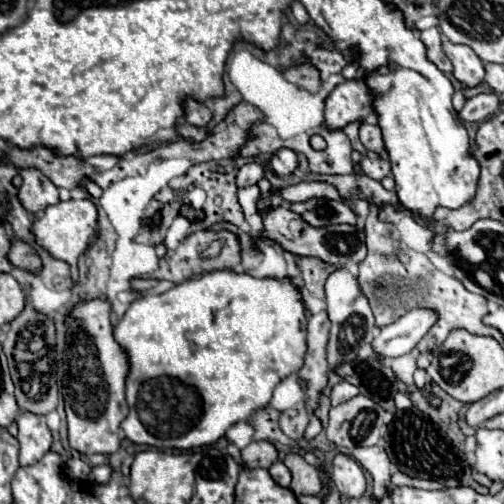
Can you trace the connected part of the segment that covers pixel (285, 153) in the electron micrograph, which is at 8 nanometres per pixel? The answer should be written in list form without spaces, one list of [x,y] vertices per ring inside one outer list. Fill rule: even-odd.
[[[277,150],[273,156],[271,156],[271,170],[279,176],[289,176],[295,172],[297,168],[297,154],[293,150]]]

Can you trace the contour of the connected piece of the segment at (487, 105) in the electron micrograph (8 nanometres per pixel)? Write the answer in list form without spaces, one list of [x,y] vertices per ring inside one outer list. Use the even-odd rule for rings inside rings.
[[[479,94],[467,100],[467,104],[457,112],[459,120],[463,122],[481,122],[499,108],[497,94]]]

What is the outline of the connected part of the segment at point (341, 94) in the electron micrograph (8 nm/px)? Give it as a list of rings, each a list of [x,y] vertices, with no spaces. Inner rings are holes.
[[[353,78],[337,84],[325,102],[325,126],[341,130],[349,122],[363,122],[369,116],[373,96],[365,78]]]

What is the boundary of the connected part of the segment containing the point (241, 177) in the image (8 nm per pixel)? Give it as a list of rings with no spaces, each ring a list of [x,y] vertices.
[[[249,162],[239,168],[237,186],[251,186],[251,184],[257,184],[261,178],[263,178],[263,166],[257,162]]]

